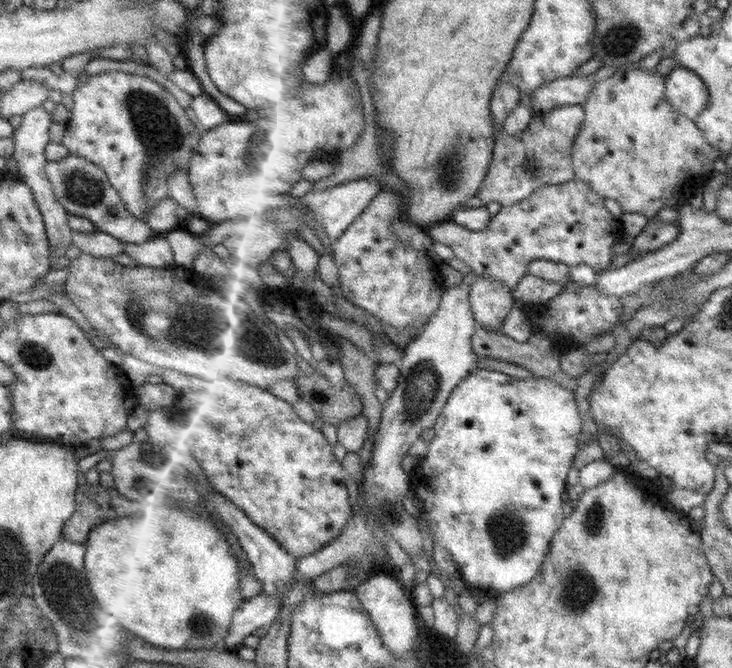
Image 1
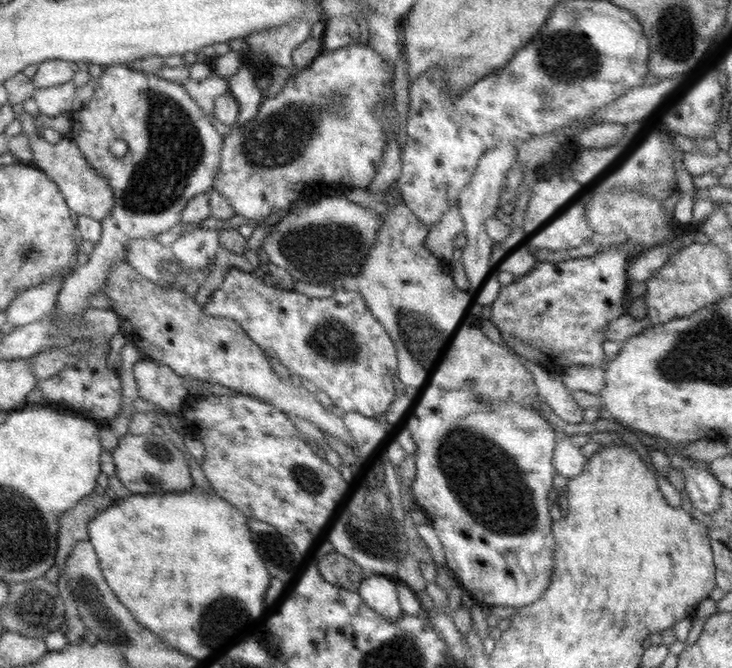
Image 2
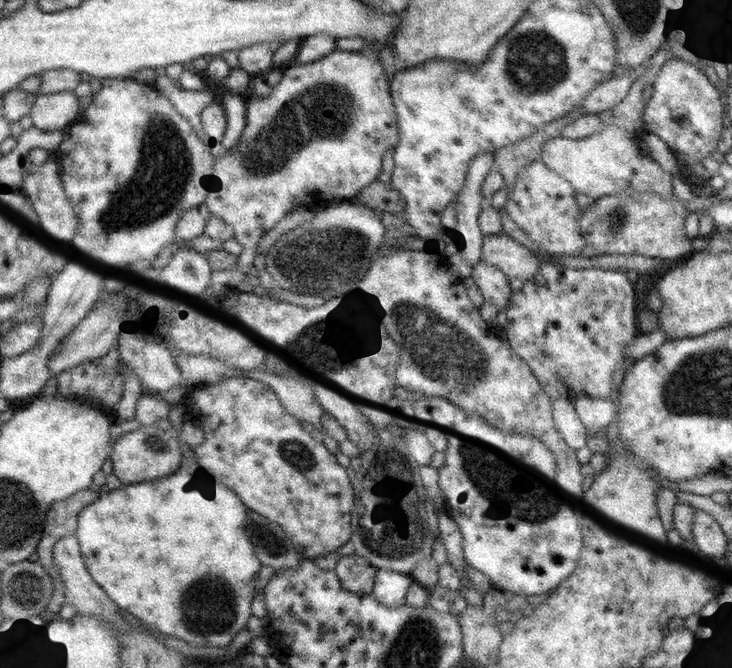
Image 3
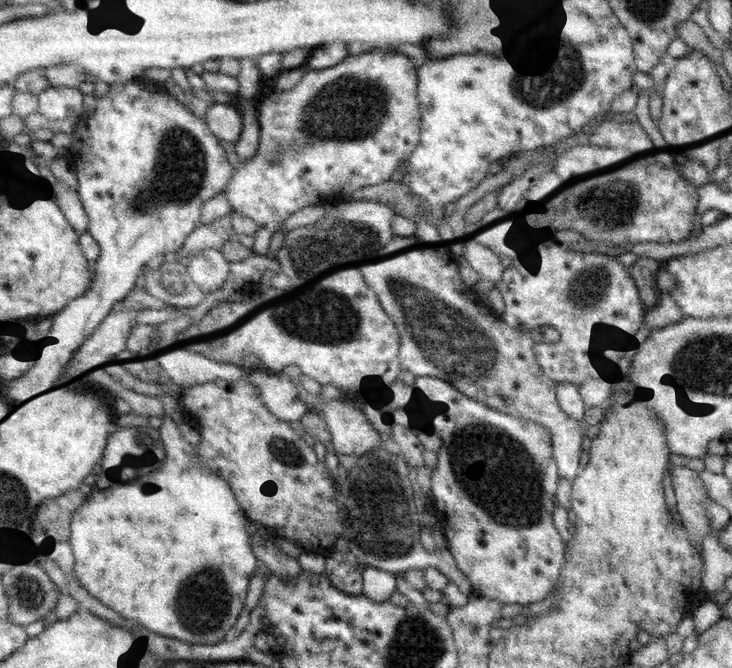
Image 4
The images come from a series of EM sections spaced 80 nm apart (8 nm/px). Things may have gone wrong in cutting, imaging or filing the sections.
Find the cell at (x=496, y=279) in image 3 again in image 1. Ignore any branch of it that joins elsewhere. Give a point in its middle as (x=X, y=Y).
(x=492, y=303)

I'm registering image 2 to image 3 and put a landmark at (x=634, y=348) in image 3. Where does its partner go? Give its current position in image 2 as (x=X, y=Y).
(x=627, y=327)

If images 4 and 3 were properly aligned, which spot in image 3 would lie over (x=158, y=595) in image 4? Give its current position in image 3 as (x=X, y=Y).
(x=164, y=592)

